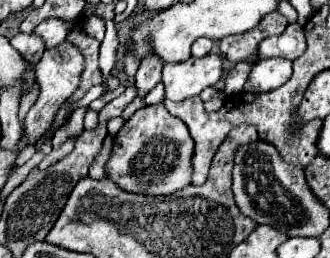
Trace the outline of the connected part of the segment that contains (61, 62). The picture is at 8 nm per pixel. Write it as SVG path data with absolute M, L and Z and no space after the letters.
M64 41L52 49L46 49L42 59L34 65L34 71L36 71L36 81L40 85L40 97L26 115L26 121L24 121L24 135L26 137L18 143L18 149L24 147L24 143L34 143L40 135L44 135L50 129L60 105L76 91L76 87L80 83L80 73L84 71L84 59L72 43Z

